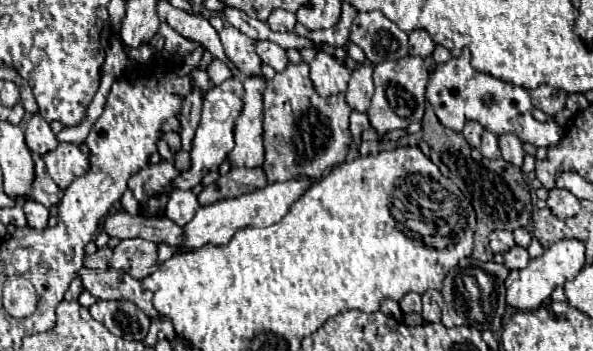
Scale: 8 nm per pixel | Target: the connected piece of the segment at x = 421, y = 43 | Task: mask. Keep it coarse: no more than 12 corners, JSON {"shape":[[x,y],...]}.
{"shape":[[425,30],[409,34],[409,54],[429,56],[435,42]]}

